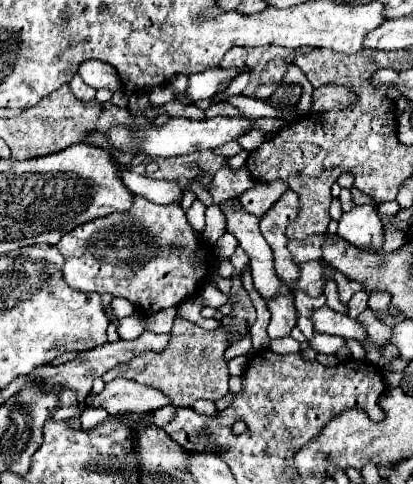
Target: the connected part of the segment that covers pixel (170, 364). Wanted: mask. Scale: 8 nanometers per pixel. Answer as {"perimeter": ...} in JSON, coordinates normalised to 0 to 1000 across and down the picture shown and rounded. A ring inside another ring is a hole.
{"perimeter":[[[438,651],[424,655],[414,680],[414,705],[395,725],[351,725],[346,733],[327,733],[327,742],[308,750],[288,750],[269,767],[249,775],[249,787],[264,791],[278,779],[322,783],[356,800],[400,808],[424,841],[462,841],[477,824],[525,829],[554,812],[554,758],[545,746],[545,725],[559,713],[554,696],[564,688],[559,671],[530,671],[516,684],[482,676],[467,663],[443,659]]]}

